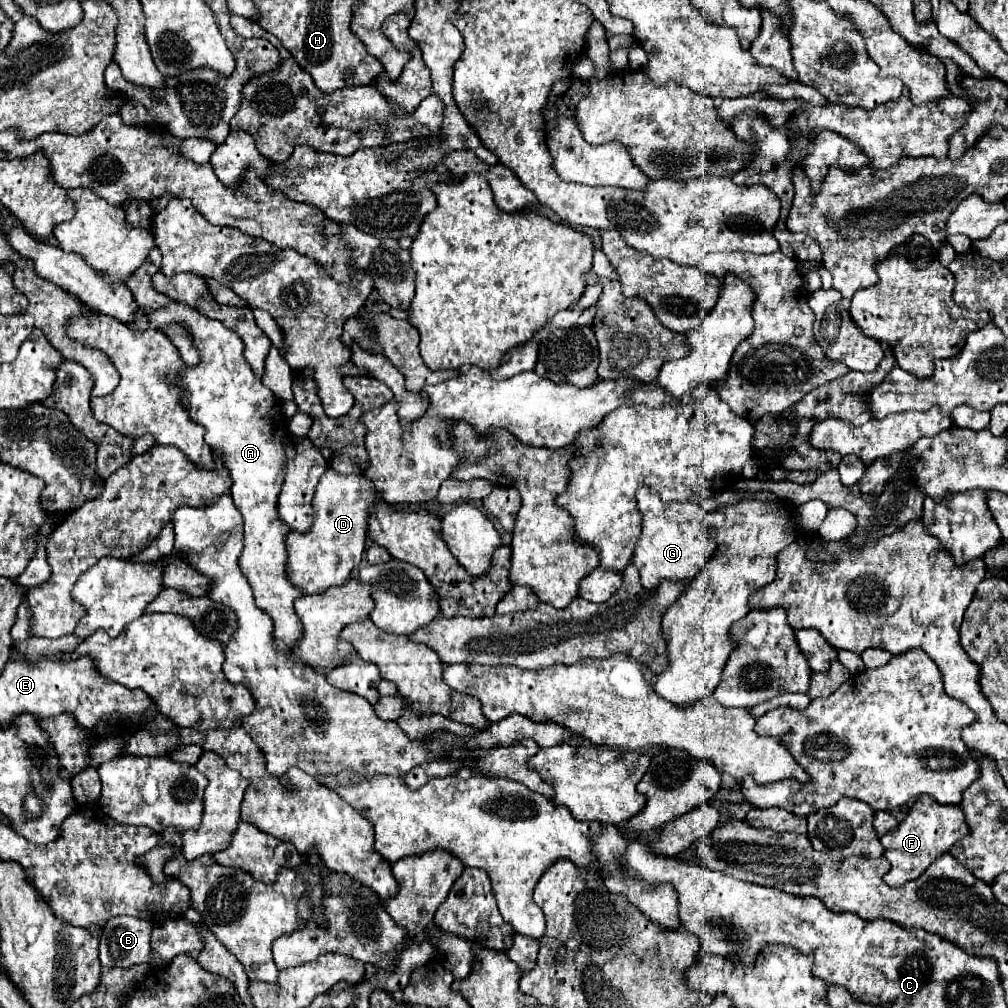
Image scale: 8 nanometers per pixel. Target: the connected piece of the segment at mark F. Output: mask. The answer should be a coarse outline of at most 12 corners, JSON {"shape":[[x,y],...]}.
{"shape":[[923,795],[881,837],[903,885],[967,835],[959,807]]}

